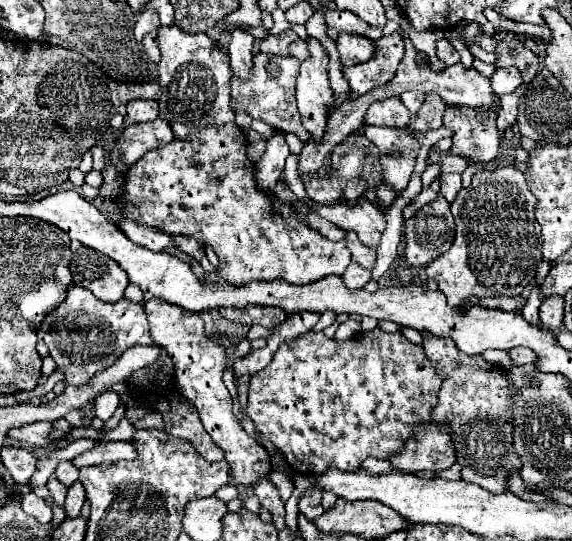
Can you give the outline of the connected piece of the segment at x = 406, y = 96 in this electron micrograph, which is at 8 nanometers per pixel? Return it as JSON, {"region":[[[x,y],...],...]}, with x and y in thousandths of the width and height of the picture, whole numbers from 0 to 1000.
{"region":[[[705,170],[698,181],[701,181],[705,192],[715,200],[719,214],[726,214],[726,211],[736,203],[740,189],[743,189],[743,174],[733,174],[733,170]]]}

